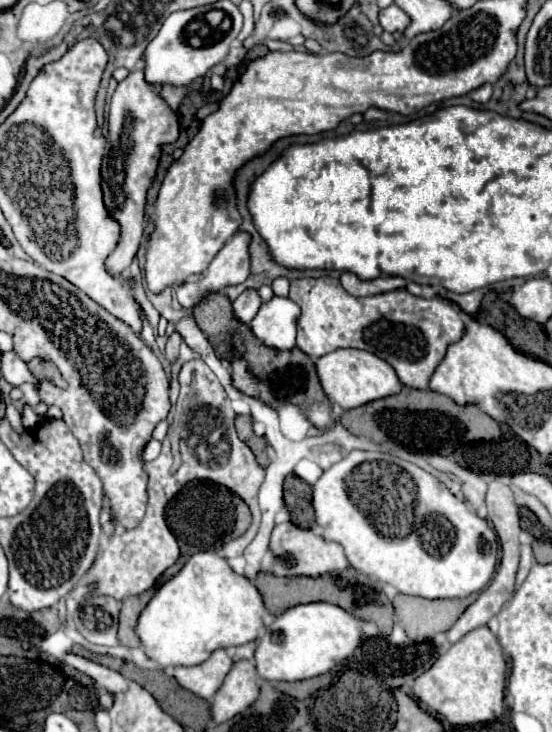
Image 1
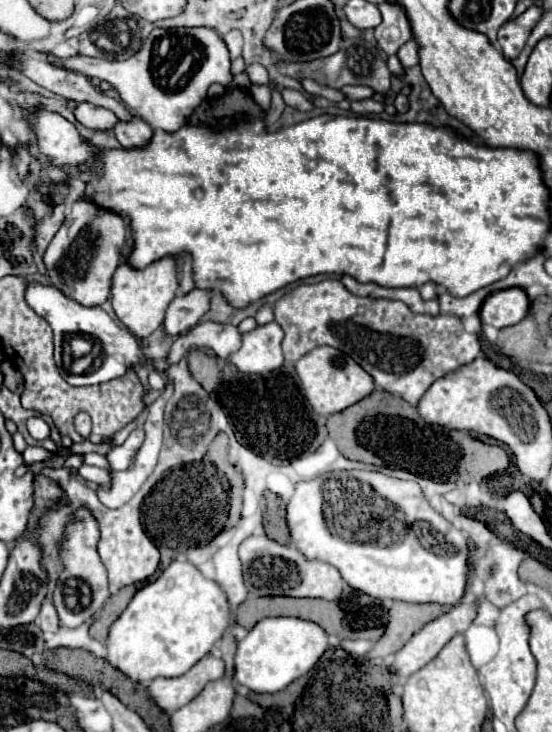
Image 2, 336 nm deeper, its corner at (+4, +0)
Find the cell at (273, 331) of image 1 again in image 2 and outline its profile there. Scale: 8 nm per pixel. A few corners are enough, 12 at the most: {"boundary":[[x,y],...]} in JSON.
{"boundary":[[278,322],[246,332],[230,362],[246,374],[278,370],[284,332]]}

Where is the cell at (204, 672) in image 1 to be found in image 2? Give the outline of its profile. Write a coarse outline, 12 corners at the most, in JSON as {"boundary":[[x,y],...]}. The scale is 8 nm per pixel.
{"boundary":[[208,654],[178,678],[146,686],[170,714],[224,676],[224,660]]}

